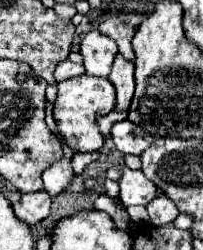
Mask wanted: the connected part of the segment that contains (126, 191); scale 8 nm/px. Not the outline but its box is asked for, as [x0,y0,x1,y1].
[118,165,156,205]

